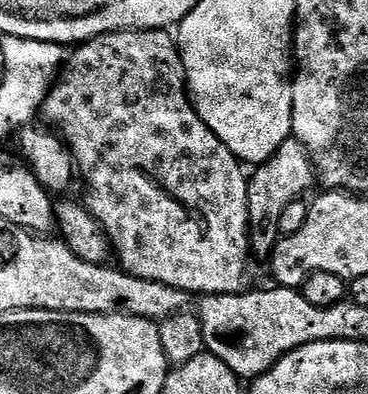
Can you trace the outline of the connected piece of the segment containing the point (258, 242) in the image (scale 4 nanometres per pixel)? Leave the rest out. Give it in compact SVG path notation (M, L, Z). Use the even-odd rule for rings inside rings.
M289 137L271 159L259 164L251 172L248 180L248 246L251 254L271 256L276 247L276 240L281 238L278 221L286 205L301 202L304 194L317 182L312 162L308 159L306 149L295 137Z

